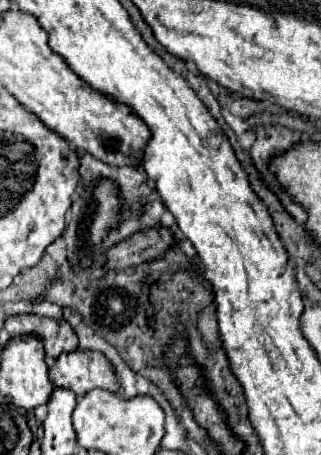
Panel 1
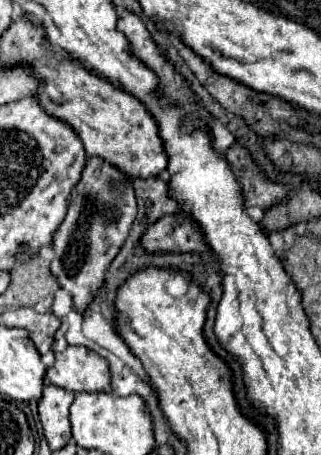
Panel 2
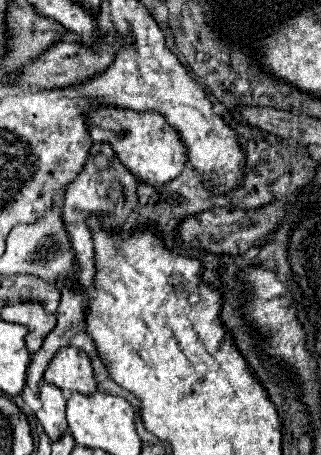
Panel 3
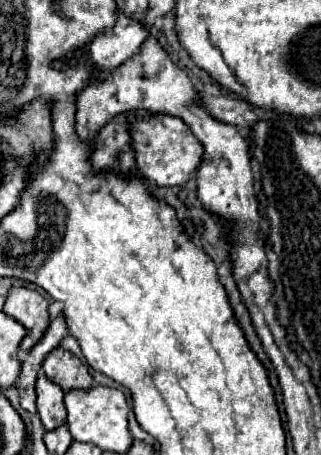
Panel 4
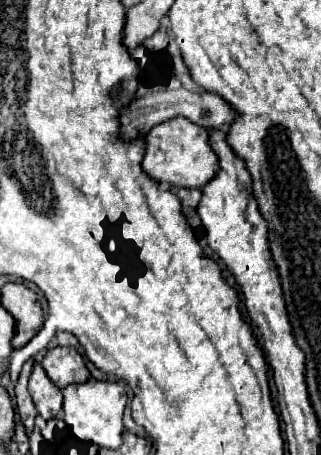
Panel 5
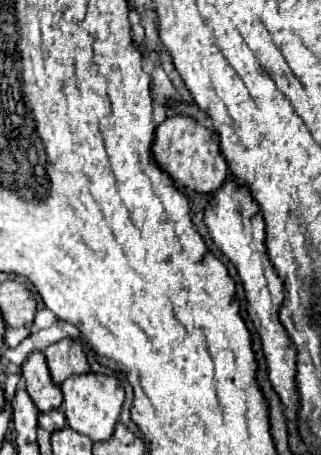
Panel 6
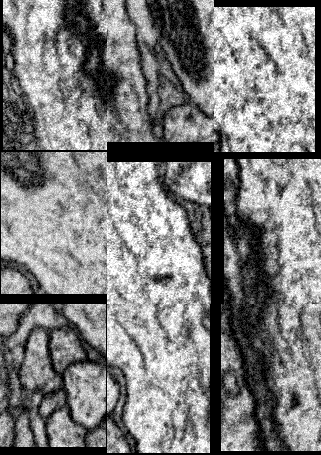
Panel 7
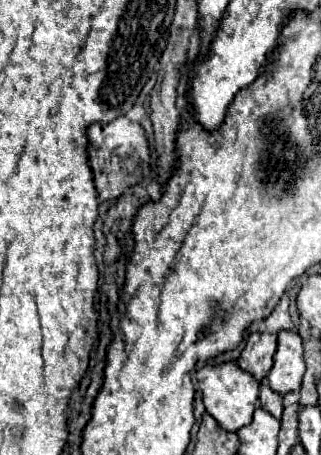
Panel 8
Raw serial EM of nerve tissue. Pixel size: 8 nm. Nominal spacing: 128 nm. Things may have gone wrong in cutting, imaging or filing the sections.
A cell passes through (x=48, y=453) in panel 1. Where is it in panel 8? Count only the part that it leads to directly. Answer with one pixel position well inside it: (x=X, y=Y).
(x=285, y=377)

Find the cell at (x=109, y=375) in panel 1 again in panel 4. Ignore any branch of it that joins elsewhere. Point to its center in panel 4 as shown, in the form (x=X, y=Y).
(x=62, y=368)

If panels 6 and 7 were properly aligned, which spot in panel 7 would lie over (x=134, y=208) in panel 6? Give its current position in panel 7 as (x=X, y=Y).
(x=130, y=218)

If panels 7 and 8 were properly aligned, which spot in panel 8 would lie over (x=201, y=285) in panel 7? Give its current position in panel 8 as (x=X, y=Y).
(x=115, y=275)

